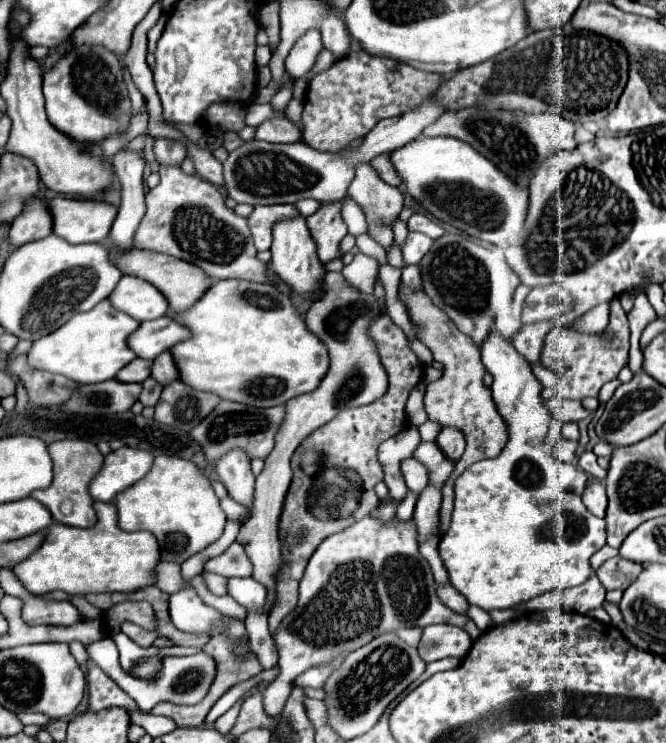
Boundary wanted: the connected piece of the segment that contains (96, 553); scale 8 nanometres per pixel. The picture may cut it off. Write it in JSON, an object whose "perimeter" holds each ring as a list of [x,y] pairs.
{"perimeter":[[[95,503],[93,505],[95,511],[97,511],[97,525],[89,527],[89,529],[77,529],[77,527],[69,527],[69,525],[61,525],[61,523],[53,523],[53,527],[47,529],[45,533],[45,539],[43,543],[39,545],[39,549],[35,553],[31,553],[27,559],[23,559],[21,563],[17,563],[13,567],[13,573],[17,575],[17,579],[23,583],[23,587],[33,593],[33,595],[43,595],[43,593],[51,593],[51,591],[65,591],[69,595],[89,595],[89,593],[113,593],[113,591],[135,591],[137,587],[147,587],[147,585],[153,585],[153,567],[159,563],[159,547],[157,547],[157,541],[153,539],[153,535],[149,531],[135,531],[135,533],[127,533],[127,531],[121,531],[119,525],[117,525],[117,509],[113,503]]]}

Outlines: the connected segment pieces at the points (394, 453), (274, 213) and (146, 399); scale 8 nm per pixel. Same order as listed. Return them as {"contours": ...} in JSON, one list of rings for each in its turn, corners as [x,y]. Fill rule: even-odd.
{"contours":[[[[409,425],[405,431],[395,435],[393,439],[387,439],[379,447],[379,463],[385,471],[385,485],[389,489],[391,501],[401,501],[407,493],[407,485],[401,473],[401,461],[413,456],[414,451],[421,443],[419,431],[415,425]]],[[[269,205],[269,207],[255,207],[255,211],[247,217],[249,229],[253,233],[255,247],[259,251],[267,251],[273,243],[273,225],[279,219],[291,219],[299,217],[299,211],[295,205]]],[[[149,377],[145,383],[143,383],[143,393],[139,397],[139,401],[143,403],[143,407],[153,407],[157,401],[159,401],[159,395],[161,395],[161,385],[159,383],[153,383],[153,379]]]]}

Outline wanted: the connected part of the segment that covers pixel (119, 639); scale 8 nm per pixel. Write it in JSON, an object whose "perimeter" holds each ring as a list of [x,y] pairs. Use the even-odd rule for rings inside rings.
{"perimeter":[[[117,633],[113,635],[113,641],[117,643],[119,647],[119,661],[121,661],[121,667],[129,673],[133,669],[133,665],[143,659],[143,657],[151,657],[151,655],[169,655],[169,647],[167,649],[157,649],[157,647],[149,647],[149,649],[141,649],[137,647],[127,635],[123,633]]]}

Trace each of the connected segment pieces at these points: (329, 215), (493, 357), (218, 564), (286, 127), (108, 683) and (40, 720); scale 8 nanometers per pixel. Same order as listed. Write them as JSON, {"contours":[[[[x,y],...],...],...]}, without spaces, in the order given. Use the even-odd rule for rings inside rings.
{"contours":[[[[341,203],[321,205],[317,213],[307,217],[307,227],[311,231],[311,237],[317,245],[317,255],[323,265],[327,265],[333,259],[341,259],[339,243],[347,235],[347,225],[341,219]]],[[[491,331],[489,341],[483,343],[481,361],[493,375],[493,401],[507,423],[509,441],[495,459],[477,461],[457,479],[455,511],[447,535],[439,541],[439,555],[449,573],[451,585],[471,605],[491,611],[513,609],[545,591],[567,589],[587,581],[593,575],[589,557],[605,545],[605,521],[591,515],[581,503],[587,473],[571,463],[561,463],[551,455],[553,447],[547,443],[551,413],[547,401],[541,397],[543,385],[533,375],[529,363],[511,343],[505,343],[497,331]]],[[[233,543],[225,553],[221,553],[215,559],[209,559],[205,563],[205,571],[217,573],[223,577],[249,577],[253,567],[243,547],[239,543]]],[[[271,119],[257,127],[255,139],[267,141],[267,143],[297,143],[301,141],[301,131],[293,127],[287,119]]],[[[91,657],[87,659],[87,687],[89,687],[89,699],[91,705],[89,709],[105,709],[105,707],[113,707],[119,705],[123,709],[127,709],[129,713],[133,711],[141,711],[137,707],[137,703],[133,703],[133,699],[129,699],[129,695],[125,695],[103,671],[101,667],[93,665]]],[[[25,713],[25,715],[17,715],[25,725],[39,725],[39,727],[45,727],[49,725],[49,717],[43,715],[43,713]]]]}

